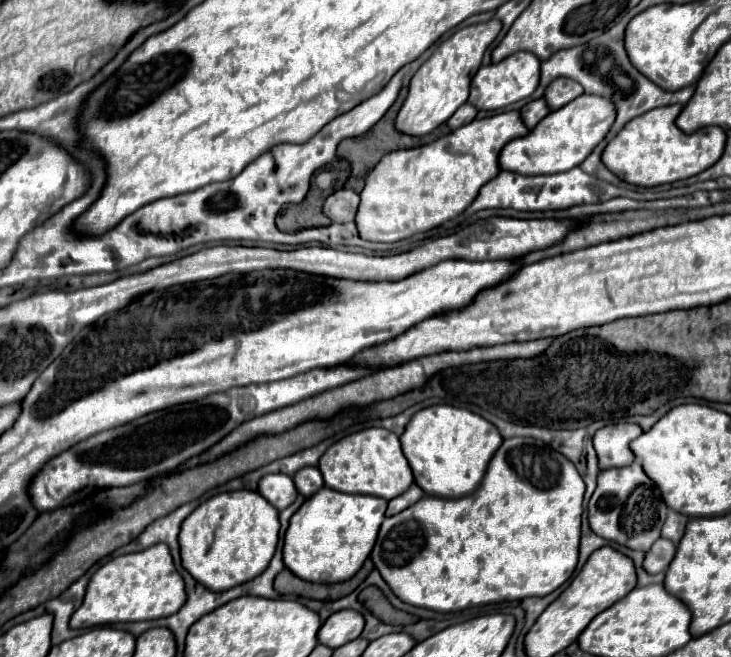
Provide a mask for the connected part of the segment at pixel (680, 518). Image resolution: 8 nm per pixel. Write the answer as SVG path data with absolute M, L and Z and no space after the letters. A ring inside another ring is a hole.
M670 511L668 513L668 519L666 519L664 527L662 527L662 537L670 539L670 541L674 541L674 545L678 545L678 541L684 535L686 523L688 523L688 517L686 515L680 515L676 511Z

